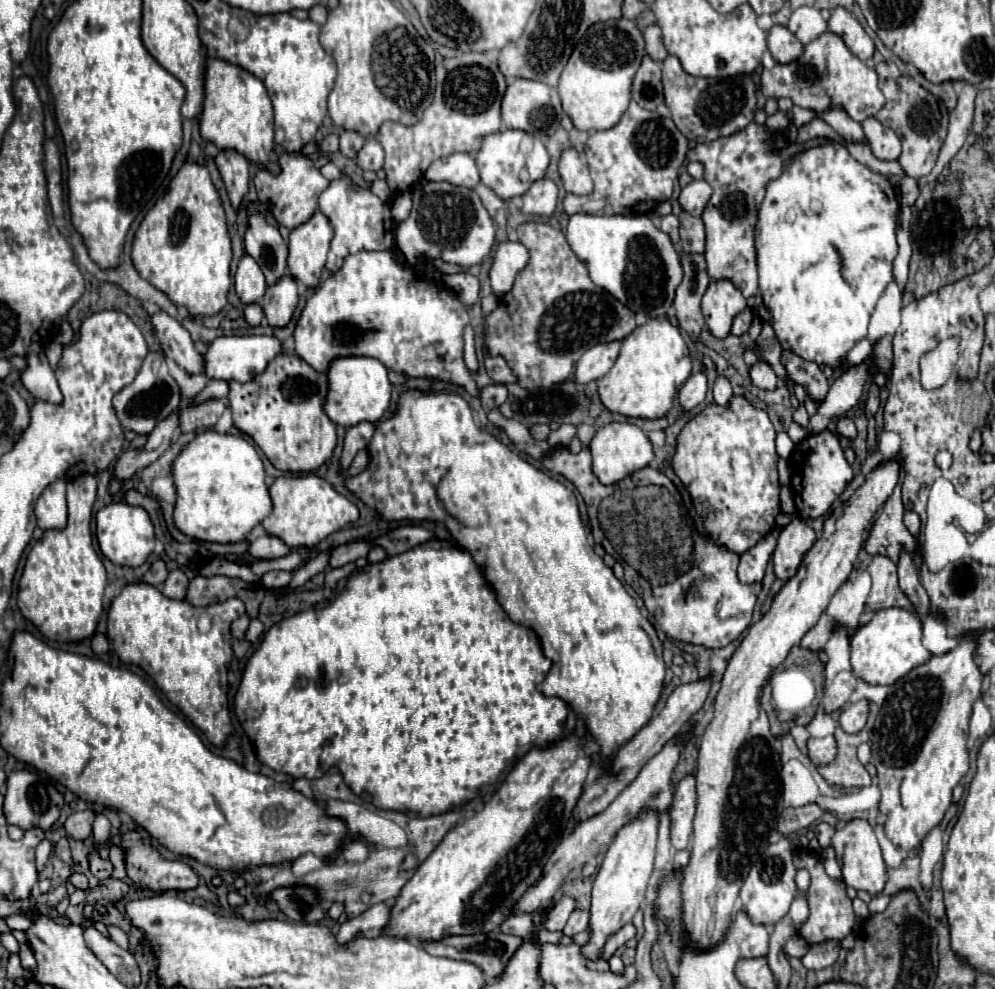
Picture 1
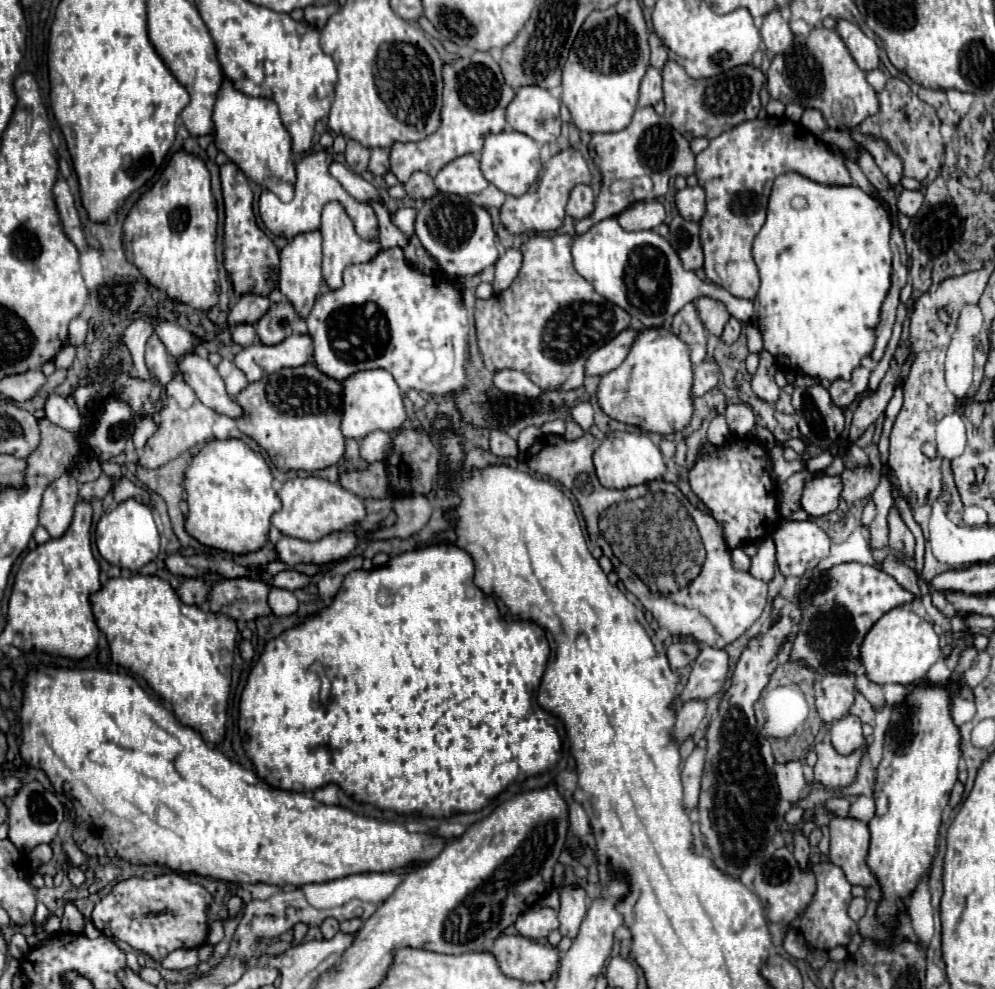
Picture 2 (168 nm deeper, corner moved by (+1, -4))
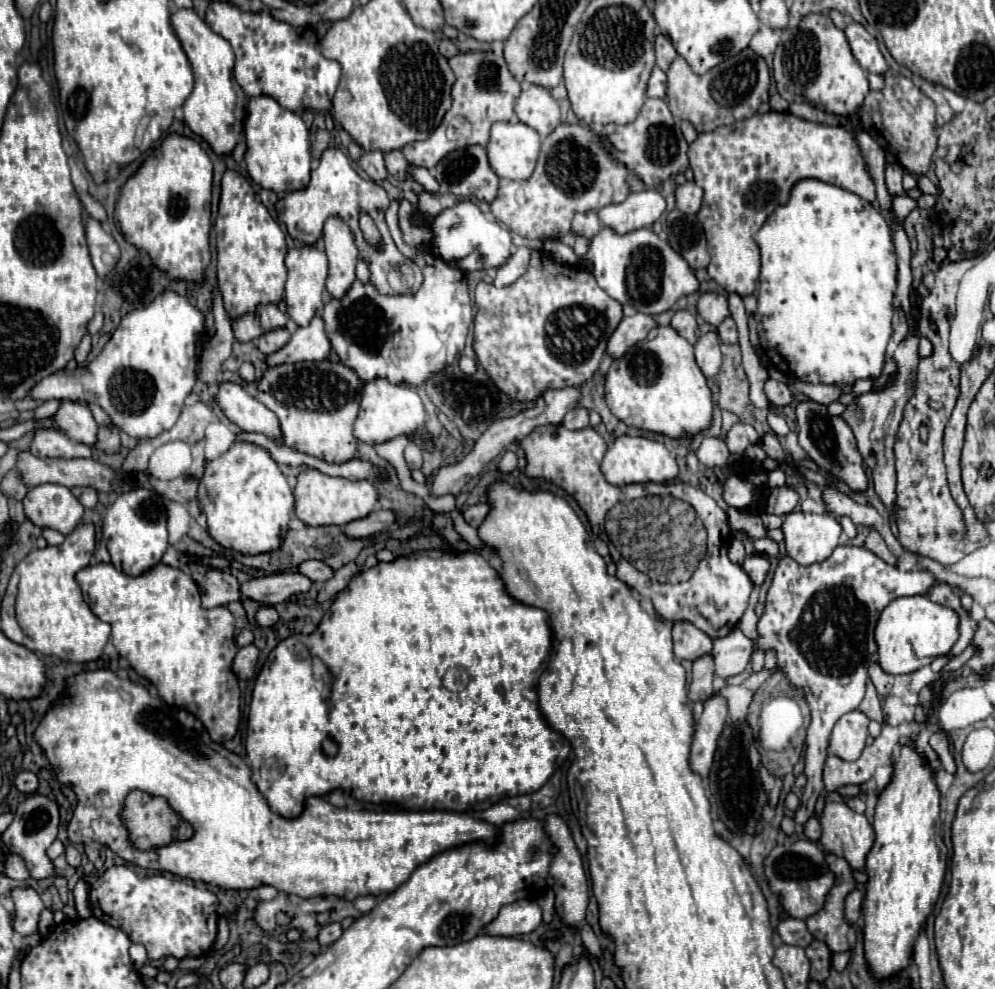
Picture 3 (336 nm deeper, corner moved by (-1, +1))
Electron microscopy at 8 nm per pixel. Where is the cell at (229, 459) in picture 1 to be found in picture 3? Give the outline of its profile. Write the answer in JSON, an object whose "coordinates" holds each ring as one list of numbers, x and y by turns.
{"coordinates":[[236,441,220,459,204,467,198,505,206,513,210,537,226,549,258,555,280,547,294,511,294,495,270,453,254,443]]}

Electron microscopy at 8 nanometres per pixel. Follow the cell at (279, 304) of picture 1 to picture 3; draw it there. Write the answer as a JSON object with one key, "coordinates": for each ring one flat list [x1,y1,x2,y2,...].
{"coordinates":[[278,327,278,329,266,331,264,335,258,337,258,349,260,349,264,355,268,355,268,353,278,351,282,345,286,345,288,339,290,339,288,327]]}

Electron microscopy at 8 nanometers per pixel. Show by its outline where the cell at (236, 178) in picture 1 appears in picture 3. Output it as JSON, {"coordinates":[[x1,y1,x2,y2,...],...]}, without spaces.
{"coordinates":[[228,169,222,179,222,197,214,223,218,241,218,285,230,319,250,313,260,303,278,303,284,297,286,241,268,209,256,201,246,177]]}

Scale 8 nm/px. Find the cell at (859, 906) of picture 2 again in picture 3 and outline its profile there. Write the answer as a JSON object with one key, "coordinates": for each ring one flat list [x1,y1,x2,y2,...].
{"coordinates":[[858,889,852,891,846,897,846,909,844,909,844,913,846,913,848,923,856,923,860,919,860,915,862,915,862,901,864,901,864,893,858,891]]}

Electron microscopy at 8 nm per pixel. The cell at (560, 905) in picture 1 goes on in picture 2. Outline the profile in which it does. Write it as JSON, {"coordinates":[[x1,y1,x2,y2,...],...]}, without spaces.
{"coordinates":[[532,906,526,908,518,920,514,922,518,934,526,938,546,938,550,930,556,930,556,910,552,908,542,908,542,906]]}

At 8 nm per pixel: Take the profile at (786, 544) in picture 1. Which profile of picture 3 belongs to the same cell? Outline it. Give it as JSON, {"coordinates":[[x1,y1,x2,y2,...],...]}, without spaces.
{"coordinates":[[792,511,782,523,786,553,796,563,810,565,828,559,840,543,842,527,834,515]]}

